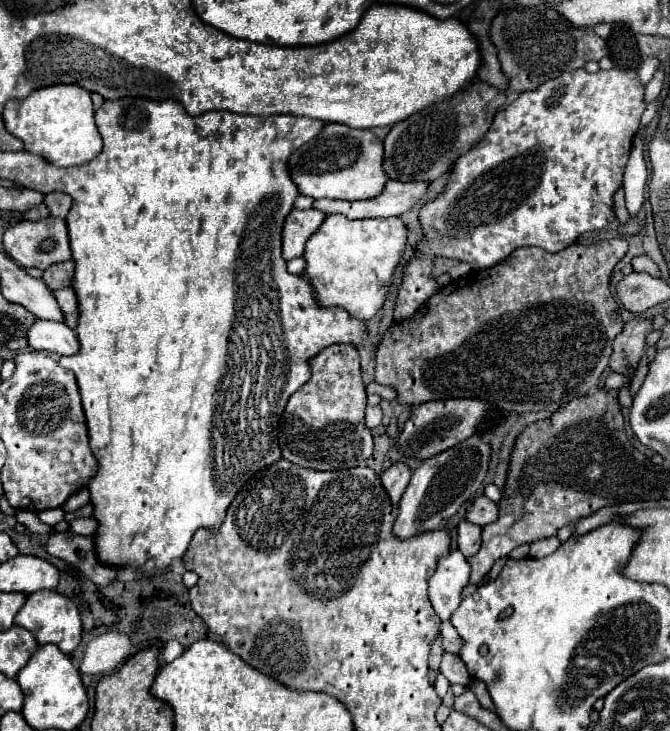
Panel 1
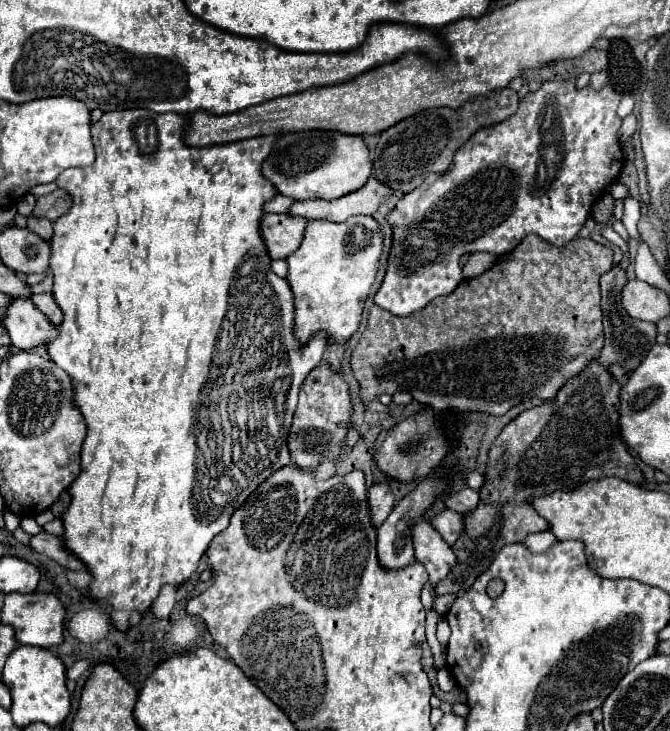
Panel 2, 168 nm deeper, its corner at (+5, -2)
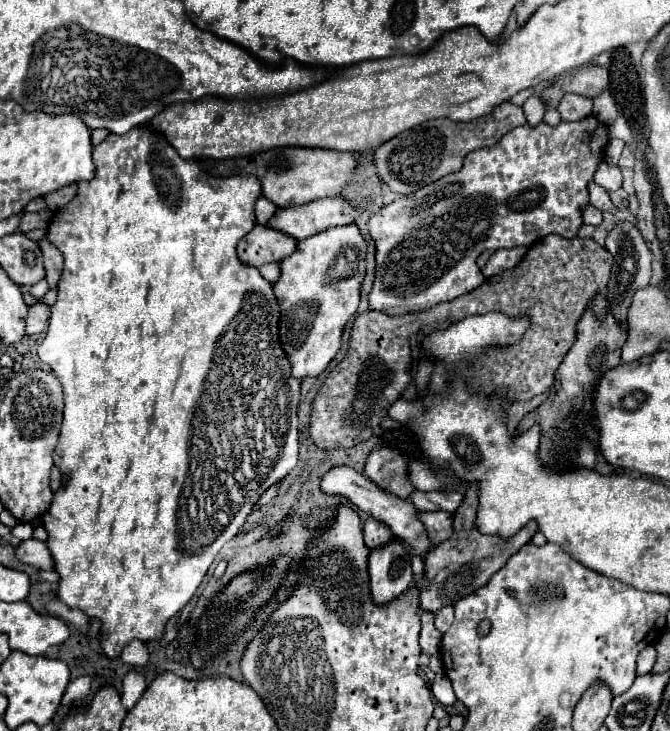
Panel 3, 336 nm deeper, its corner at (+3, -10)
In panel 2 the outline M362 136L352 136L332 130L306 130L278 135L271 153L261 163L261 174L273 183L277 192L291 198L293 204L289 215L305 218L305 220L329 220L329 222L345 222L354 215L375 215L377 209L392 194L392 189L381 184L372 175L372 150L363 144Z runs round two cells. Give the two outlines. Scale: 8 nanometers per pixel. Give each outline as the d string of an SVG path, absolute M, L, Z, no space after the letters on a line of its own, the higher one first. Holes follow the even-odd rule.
M306 130L278 135L271 153L261 163L261 174L273 183L277 192L292 200L322 199L333 200L342 198L345 194L360 190L361 186L372 177L372 150L363 144L362 136L352 136L332 130Z
M372 176L360 190L345 194L342 198L295 200L288 213L308 221L329 220L341 223L354 215L375 215L379 206L386 203L386 199L391 194L392 189Z

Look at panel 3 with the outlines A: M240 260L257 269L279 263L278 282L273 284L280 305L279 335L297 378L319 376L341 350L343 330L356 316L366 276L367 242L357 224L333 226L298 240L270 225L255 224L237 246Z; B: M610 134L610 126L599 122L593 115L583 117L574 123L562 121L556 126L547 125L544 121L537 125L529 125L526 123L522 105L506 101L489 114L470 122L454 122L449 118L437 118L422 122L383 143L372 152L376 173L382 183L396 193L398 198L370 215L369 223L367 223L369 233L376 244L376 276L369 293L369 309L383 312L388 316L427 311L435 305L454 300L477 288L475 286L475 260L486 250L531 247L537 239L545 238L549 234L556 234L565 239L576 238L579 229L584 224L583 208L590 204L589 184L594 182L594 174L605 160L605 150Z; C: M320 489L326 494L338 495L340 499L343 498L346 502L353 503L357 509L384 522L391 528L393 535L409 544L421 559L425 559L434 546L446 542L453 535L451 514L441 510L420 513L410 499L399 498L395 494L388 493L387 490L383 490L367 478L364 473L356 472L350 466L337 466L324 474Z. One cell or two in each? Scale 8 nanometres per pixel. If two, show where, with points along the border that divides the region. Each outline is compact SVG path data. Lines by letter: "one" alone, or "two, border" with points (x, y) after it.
A: two, border (298, 241), (294, 251), (279, 263)
B: two, border (525, 123), (513, 127), (490, 146), (472, 149), (456, 171), (408, 195), (398, 196)
C: two, border (420, 513), (418, 515), (420, 522), (434, 545)

